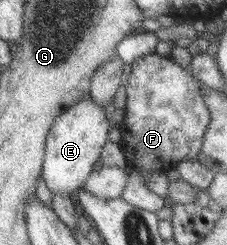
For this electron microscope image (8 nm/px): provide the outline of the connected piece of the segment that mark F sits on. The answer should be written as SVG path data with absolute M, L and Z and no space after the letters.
M156 53L143 55L135 58L134 63L126 65L126 72L126 102L124 116L118 127L121 134L119 146L125 155L127 167L135 169L144 185L151 173L166 172L176 163L196 159L210 117L201 97L199 81L175 64L170 57Z

